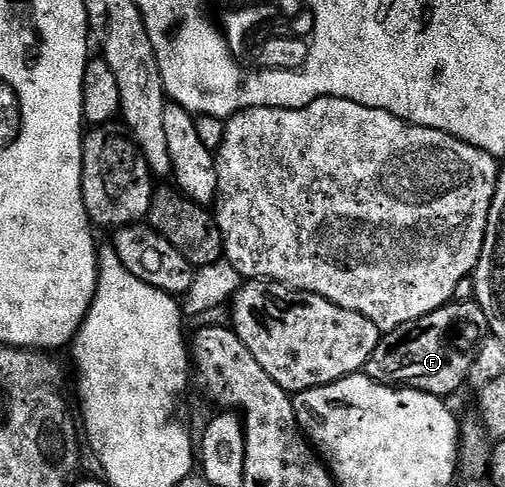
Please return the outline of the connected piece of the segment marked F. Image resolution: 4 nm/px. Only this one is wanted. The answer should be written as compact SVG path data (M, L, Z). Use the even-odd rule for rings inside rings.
M451 300L420 320L383 333L364 372L387 386L419 390L445 399L468 382L470 364L484 338L486 317L473 300Z

